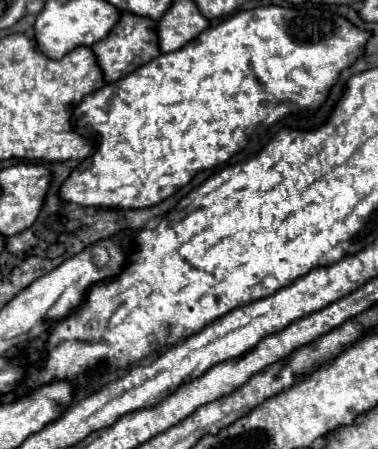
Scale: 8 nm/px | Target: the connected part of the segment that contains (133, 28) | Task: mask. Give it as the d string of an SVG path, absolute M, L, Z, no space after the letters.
M125 12L119 16L119 22L113 26L107 38L95 42L91 50L97 58L97 66L101 68L105 82L115 82L161 54L157 44L157 22L151 18L141 18L141 16Z

